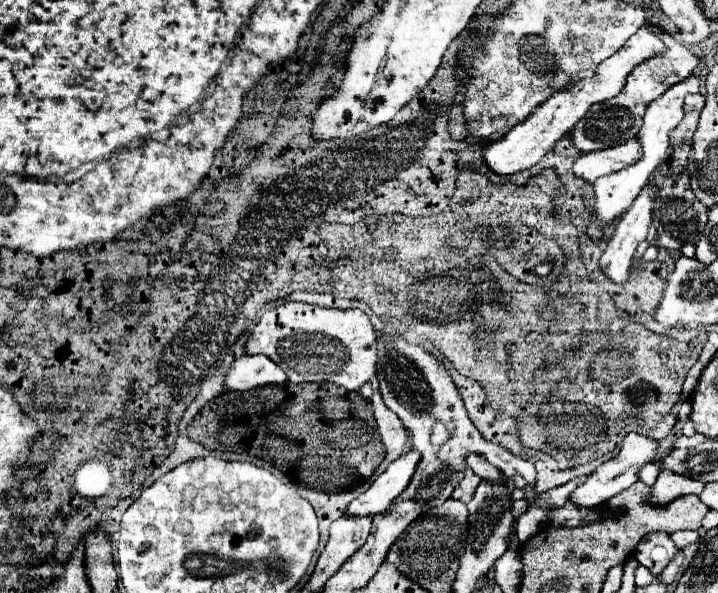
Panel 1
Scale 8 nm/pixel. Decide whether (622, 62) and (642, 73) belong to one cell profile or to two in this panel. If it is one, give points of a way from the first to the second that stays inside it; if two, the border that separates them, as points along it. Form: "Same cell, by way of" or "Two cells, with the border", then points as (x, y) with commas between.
Two cells, with the border (619, 92), (621, 92), (625, 85), (626, 77), (637, 64), (643, 63), (651, 58), (651, 56), (655, 56), (655, 54), (661, 53)

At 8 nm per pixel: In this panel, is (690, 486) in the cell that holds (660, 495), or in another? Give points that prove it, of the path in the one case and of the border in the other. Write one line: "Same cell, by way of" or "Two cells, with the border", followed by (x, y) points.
Same cell, by way of (675, 488)

